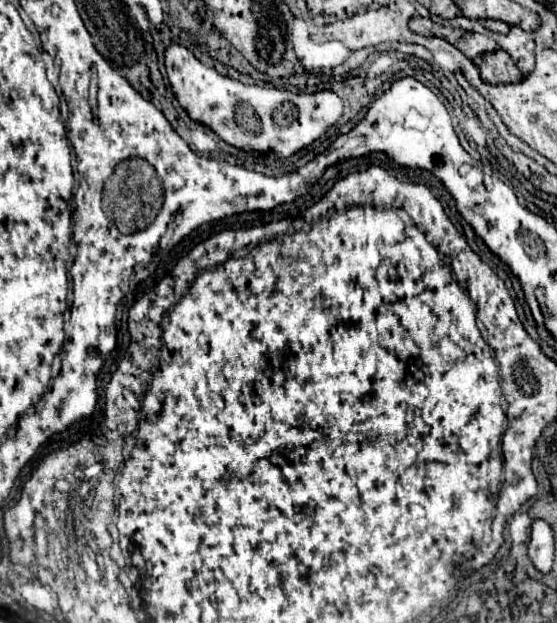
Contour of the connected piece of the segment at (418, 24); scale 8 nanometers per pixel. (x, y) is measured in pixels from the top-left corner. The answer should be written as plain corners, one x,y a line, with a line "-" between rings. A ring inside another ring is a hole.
413,18
409,22
409,26
411,26
411,30
415,30
417,34
423,34
423,36
437,36
437,32
441,30
435,22
425,20
425,18

